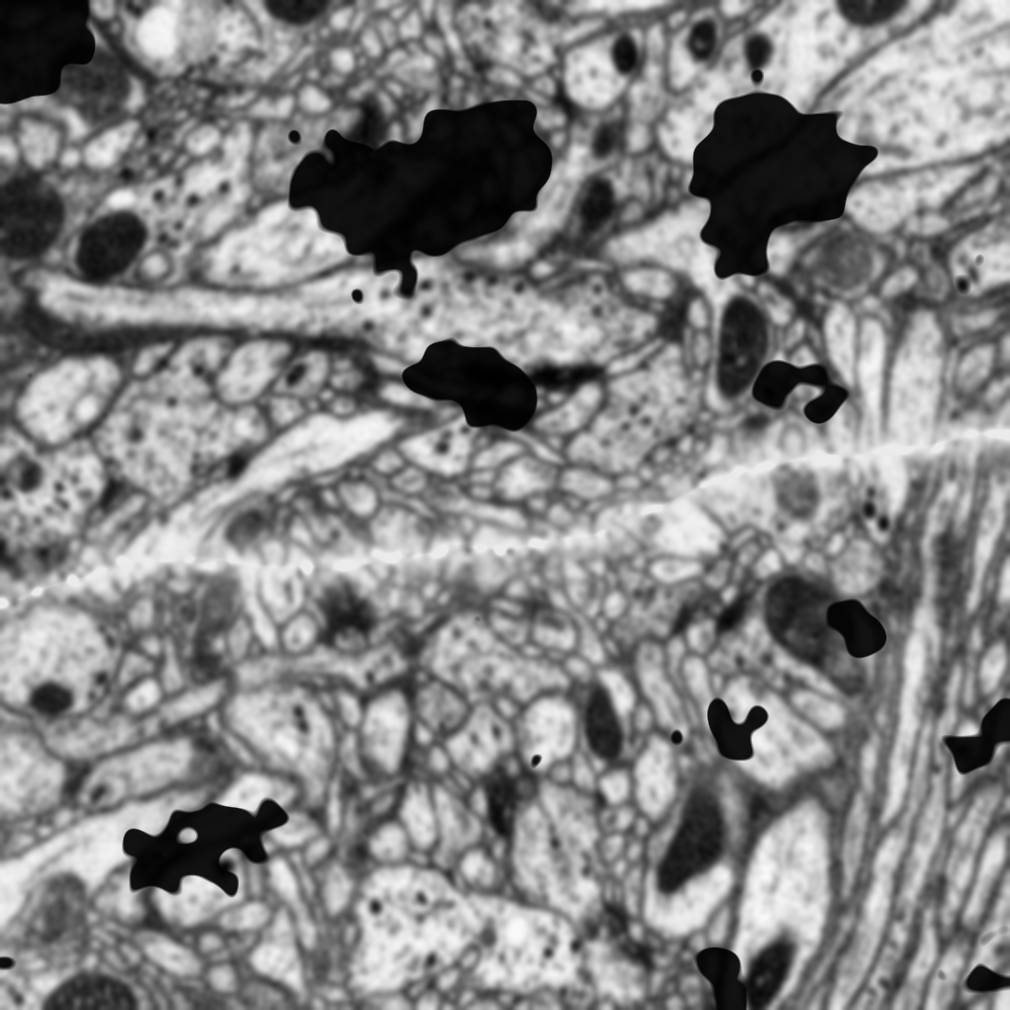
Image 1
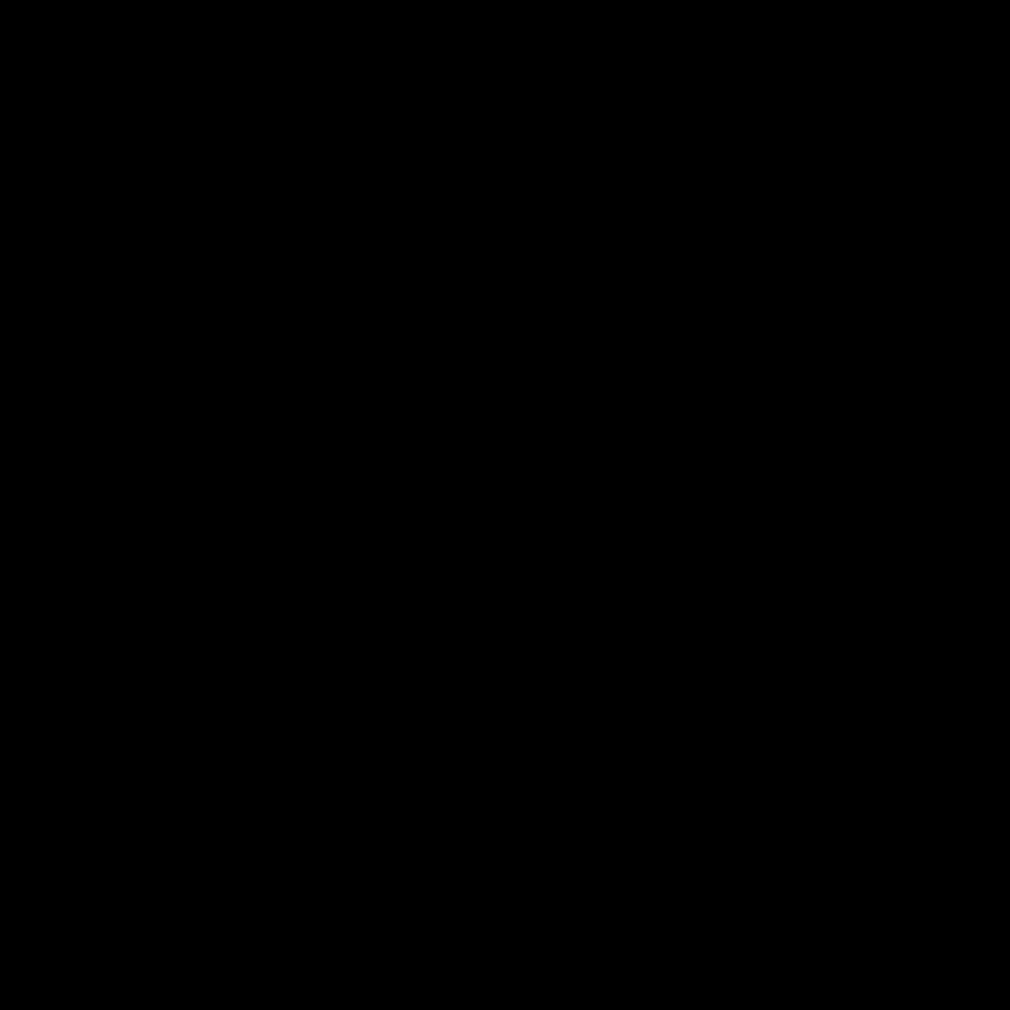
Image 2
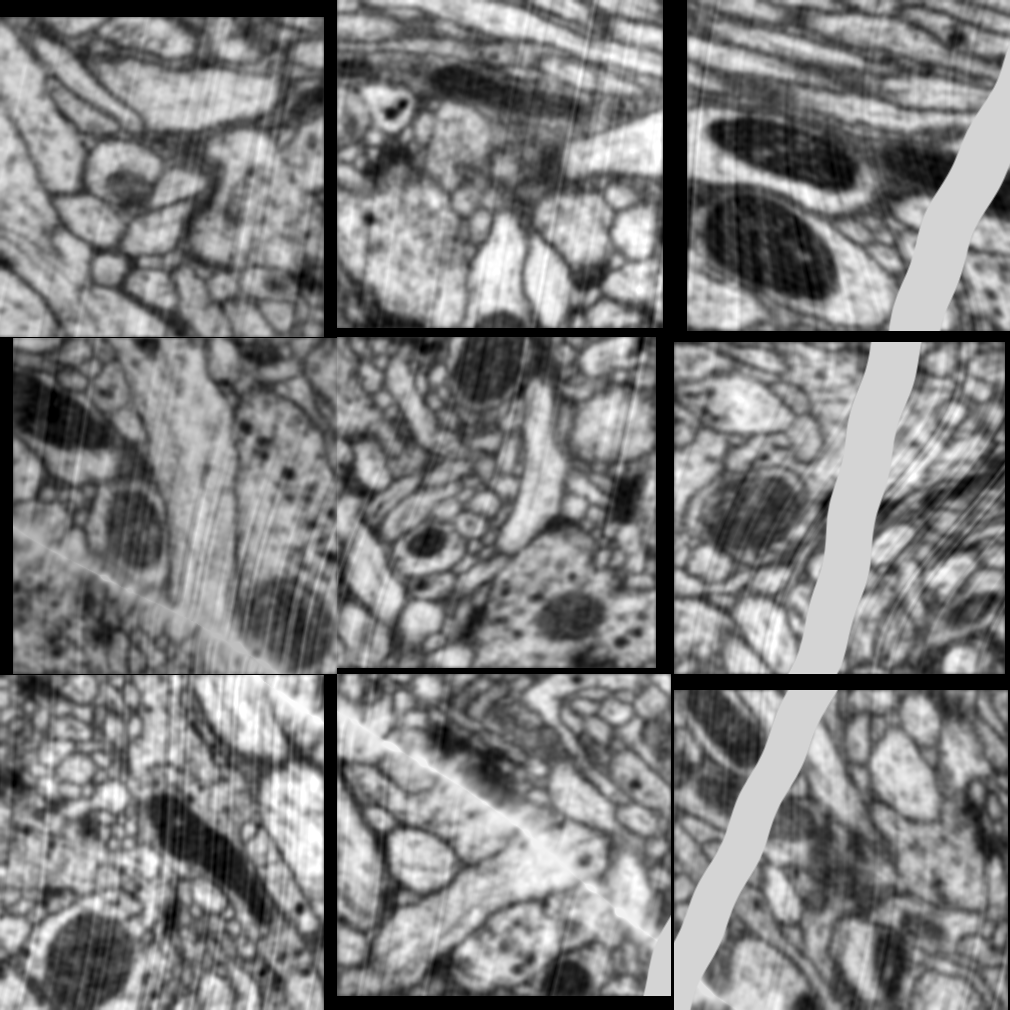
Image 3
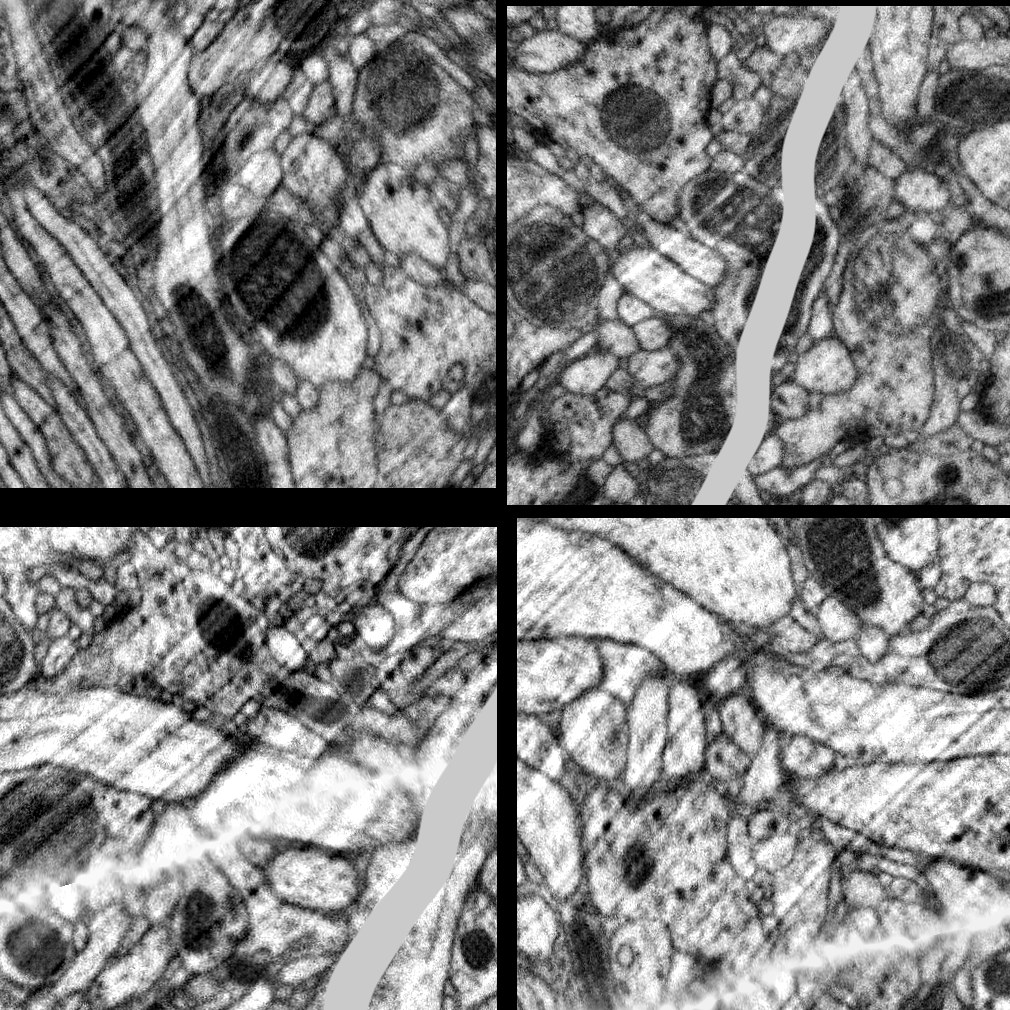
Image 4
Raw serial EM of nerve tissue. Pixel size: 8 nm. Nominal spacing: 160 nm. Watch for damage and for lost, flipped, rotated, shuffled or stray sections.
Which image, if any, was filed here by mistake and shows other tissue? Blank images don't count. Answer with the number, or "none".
none

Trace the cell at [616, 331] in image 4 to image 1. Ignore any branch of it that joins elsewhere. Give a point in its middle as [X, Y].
[392, 840]

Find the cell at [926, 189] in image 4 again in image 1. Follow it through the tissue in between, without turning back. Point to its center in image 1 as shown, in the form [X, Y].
[143, 697]

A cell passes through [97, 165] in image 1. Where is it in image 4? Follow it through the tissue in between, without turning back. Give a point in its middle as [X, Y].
[373, 625]

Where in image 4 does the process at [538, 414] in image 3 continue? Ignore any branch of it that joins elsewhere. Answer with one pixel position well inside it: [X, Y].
[557, 46]

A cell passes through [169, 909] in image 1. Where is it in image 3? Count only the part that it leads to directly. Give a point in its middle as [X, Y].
[899, 773]

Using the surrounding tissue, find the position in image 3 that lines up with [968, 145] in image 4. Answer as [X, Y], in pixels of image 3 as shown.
[749, 962]

